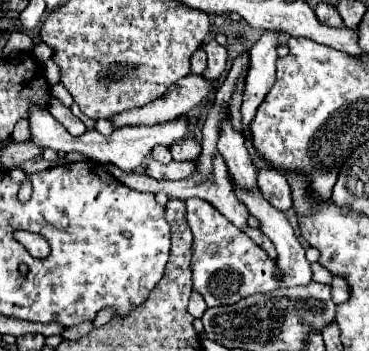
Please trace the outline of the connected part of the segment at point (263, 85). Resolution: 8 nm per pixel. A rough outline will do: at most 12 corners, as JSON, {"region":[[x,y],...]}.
{"region":[[265,31],[249,49],[243,91],[249,121],[275,83],[279,31]]}

